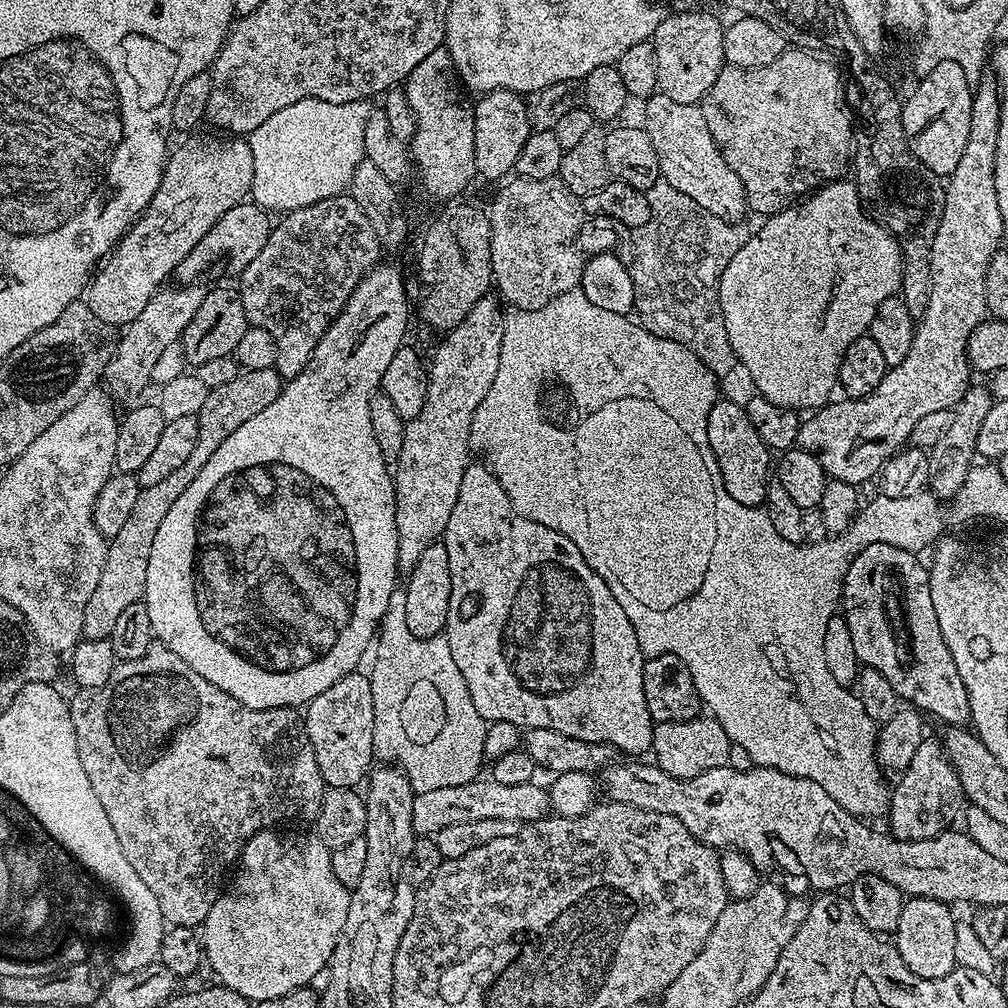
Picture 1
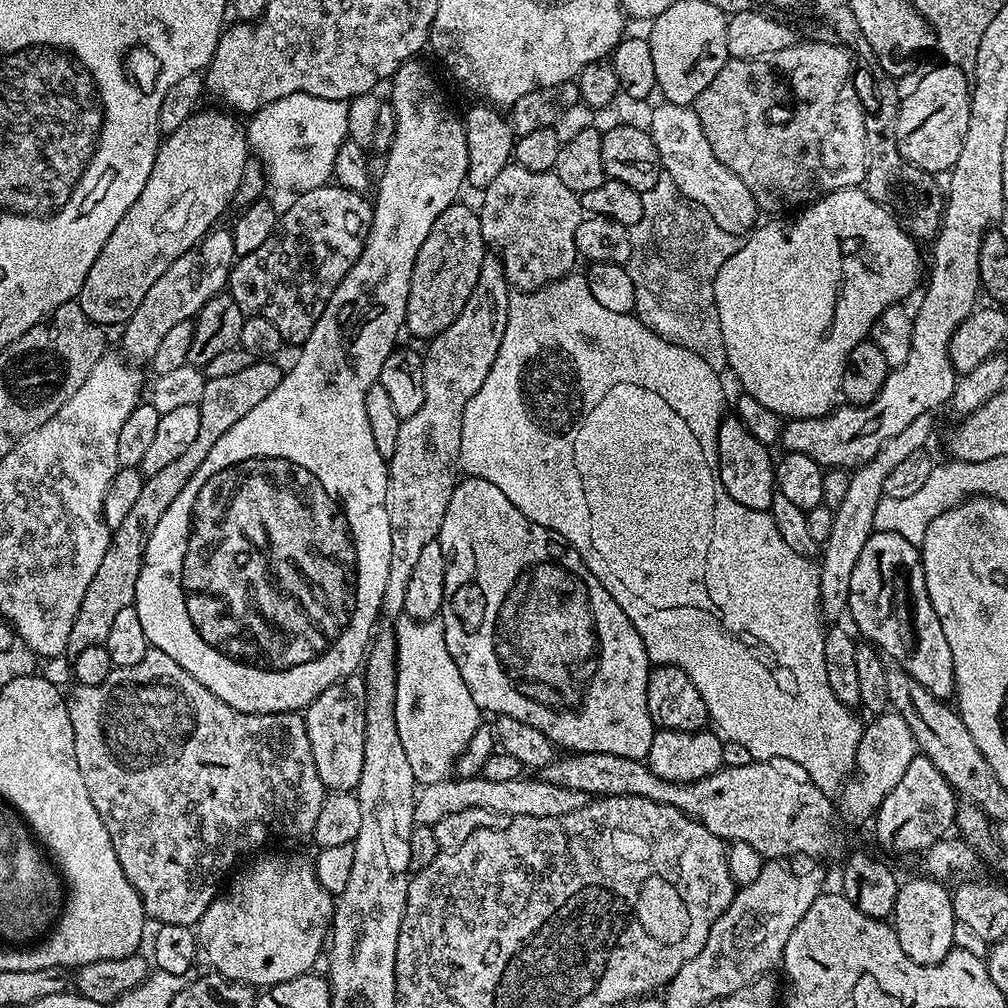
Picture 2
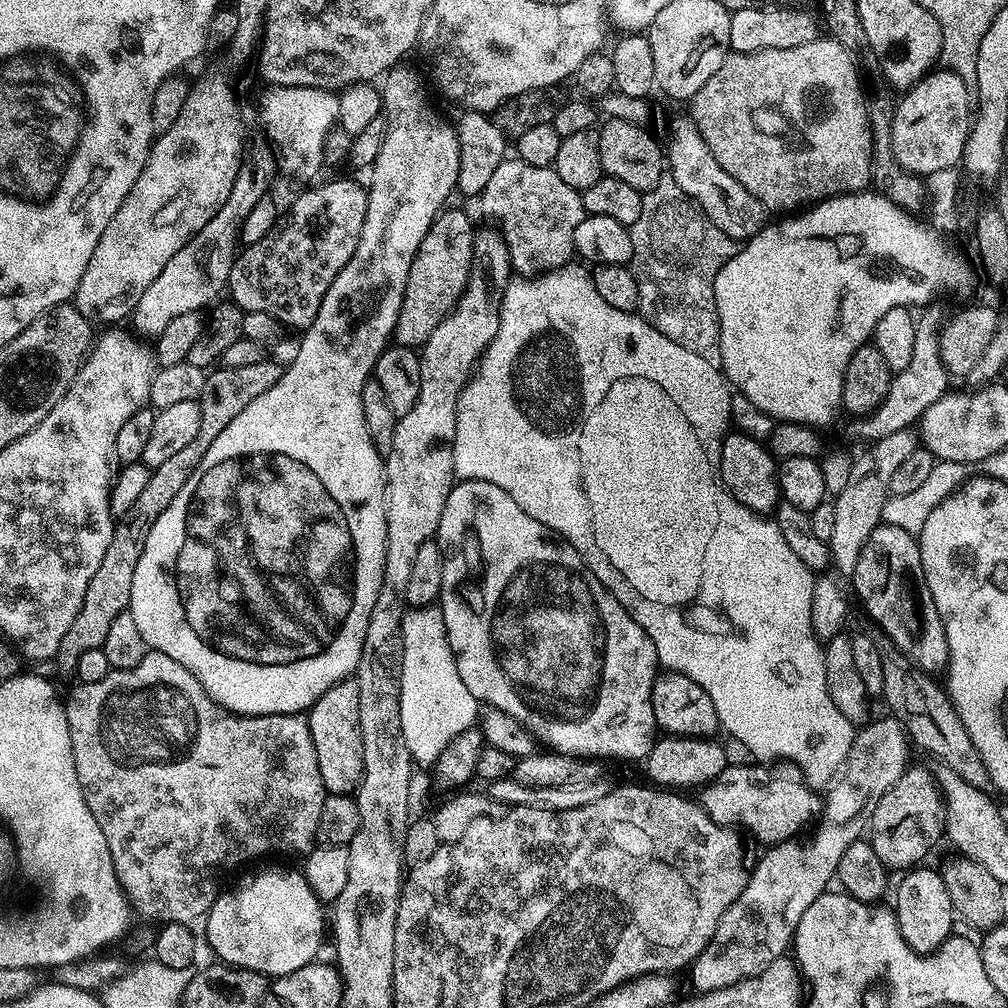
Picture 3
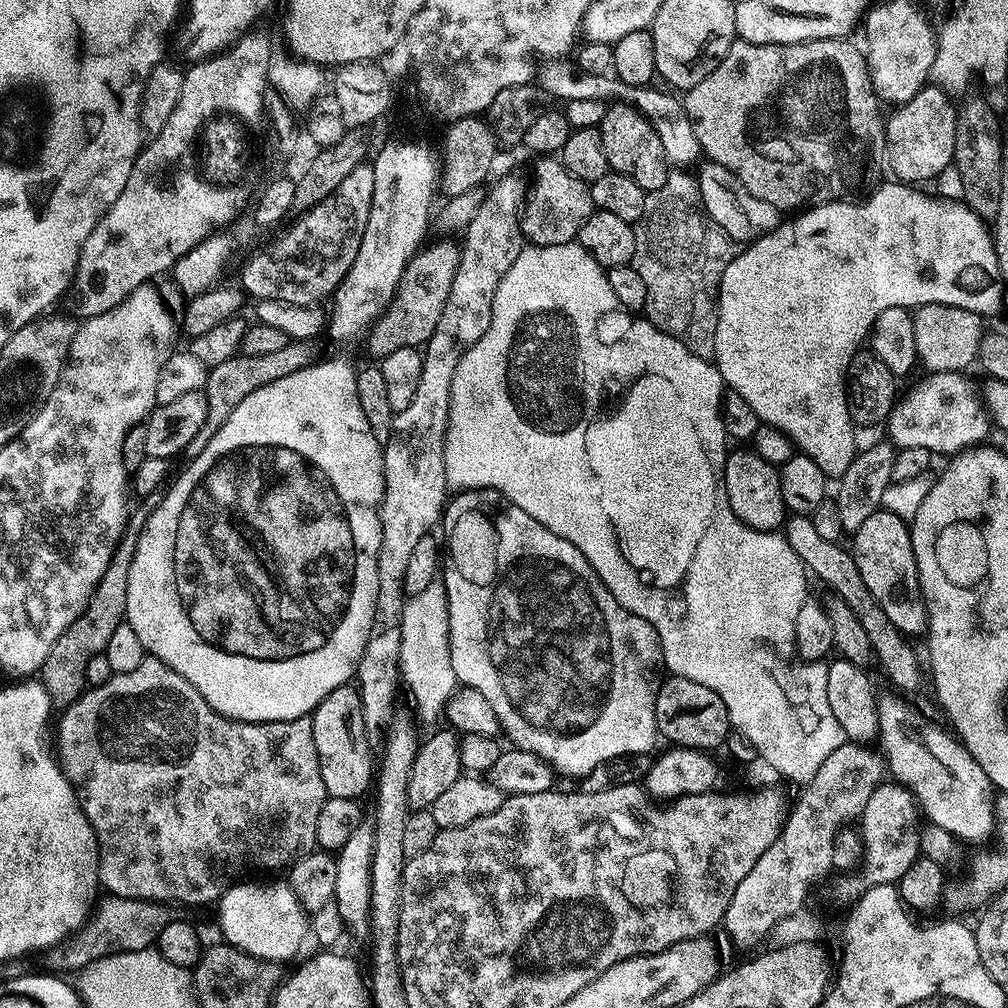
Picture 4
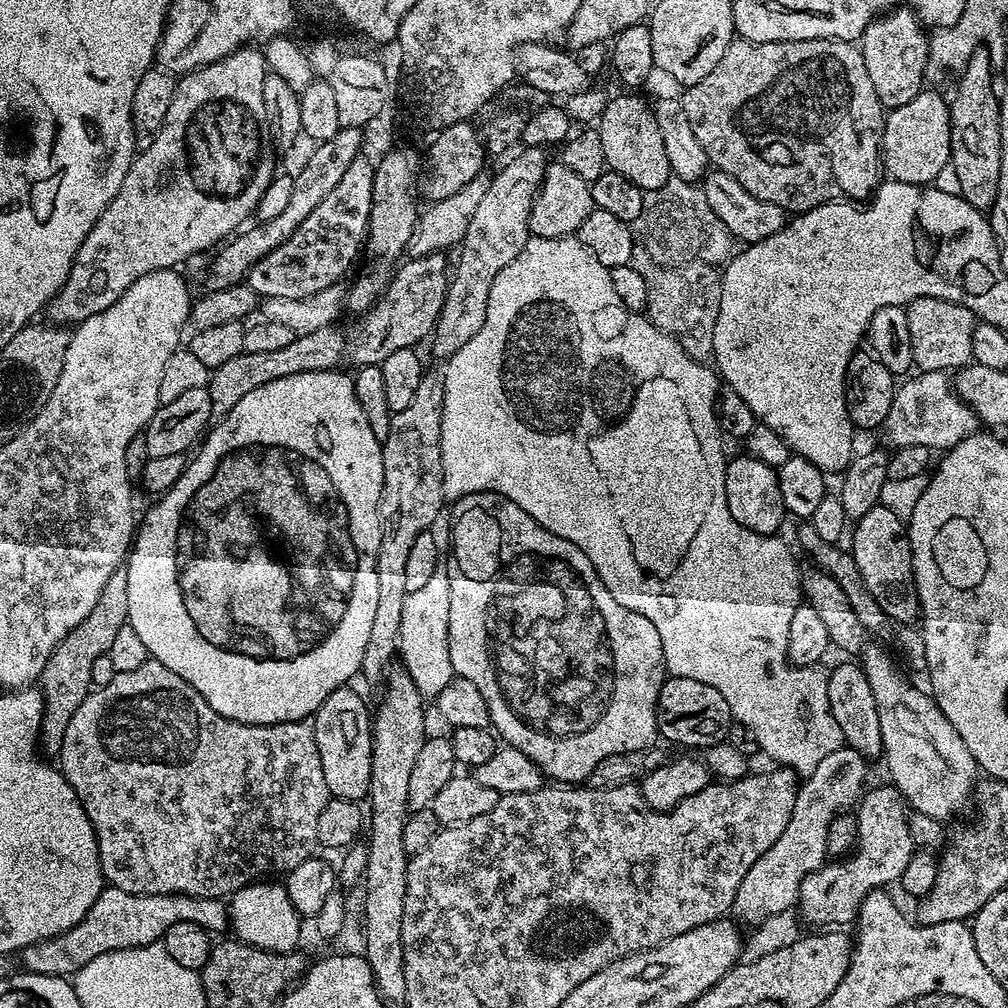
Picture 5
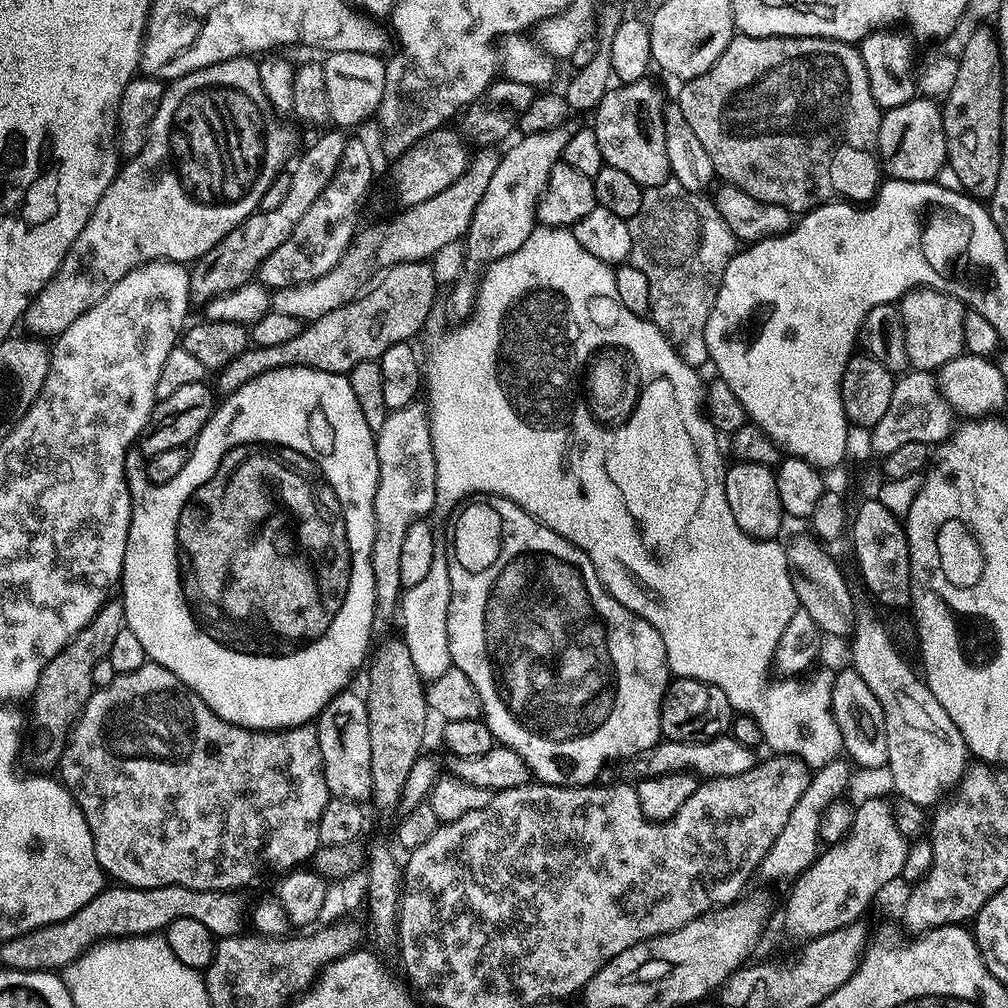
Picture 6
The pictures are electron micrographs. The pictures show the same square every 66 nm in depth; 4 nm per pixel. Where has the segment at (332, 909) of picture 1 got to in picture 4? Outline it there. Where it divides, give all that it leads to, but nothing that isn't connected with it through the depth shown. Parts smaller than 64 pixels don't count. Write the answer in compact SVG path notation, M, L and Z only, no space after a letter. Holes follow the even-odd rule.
M248 882L233 883L218 901L220 932L224 935L221 936L223 943L259 960L281 962L280 960L288 960L291 956L298 955L304 939L308 940L310 936L310 916L300 904L300 899L296 896L291 884L287 882L281 882L281 884L244 883Z

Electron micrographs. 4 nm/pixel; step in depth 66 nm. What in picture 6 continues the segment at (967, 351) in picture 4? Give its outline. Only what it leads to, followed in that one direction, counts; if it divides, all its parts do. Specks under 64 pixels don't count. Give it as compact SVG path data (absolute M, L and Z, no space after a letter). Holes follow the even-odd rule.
M912 287L898 301L909 365L917 372L931 373L965 351L965 305L937 288Z

